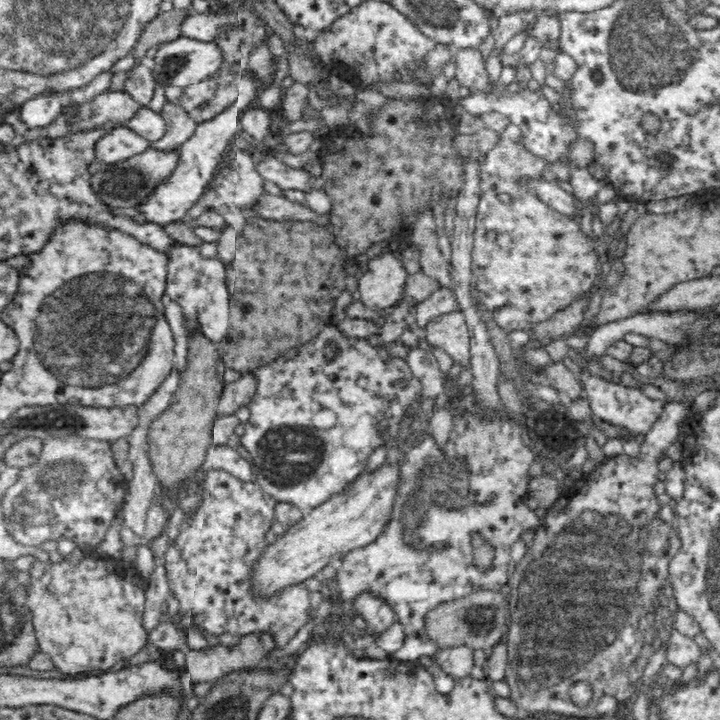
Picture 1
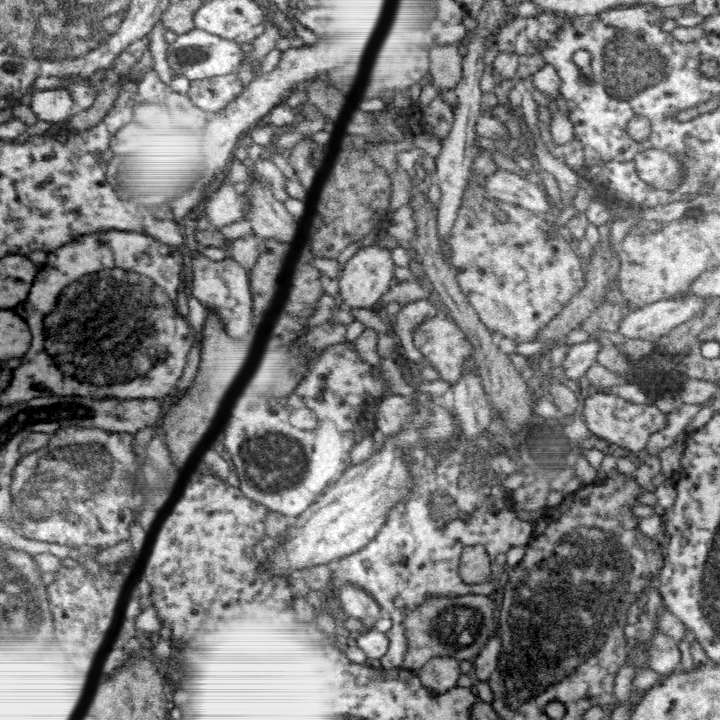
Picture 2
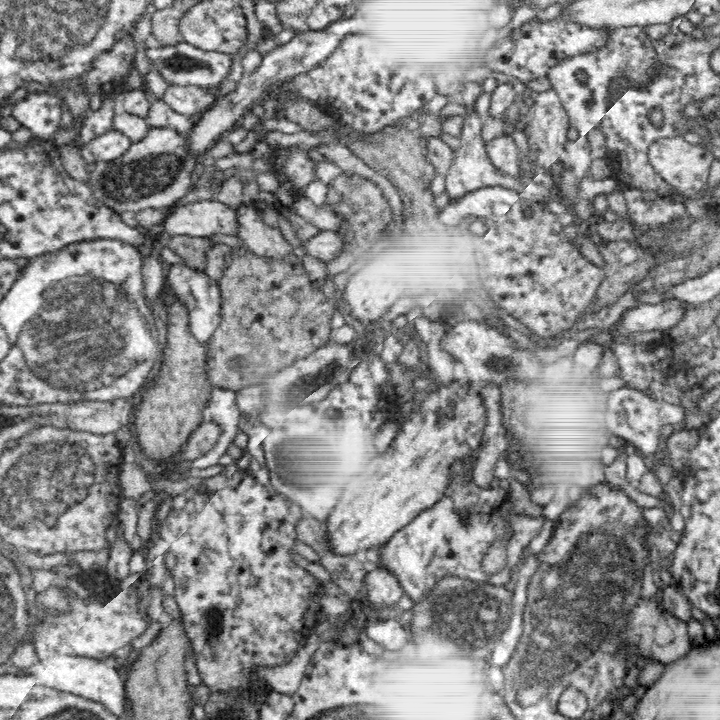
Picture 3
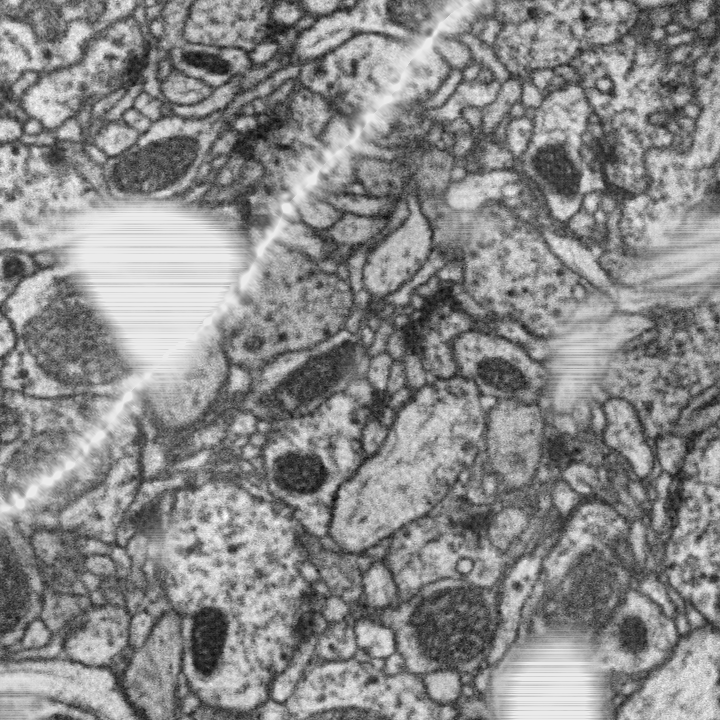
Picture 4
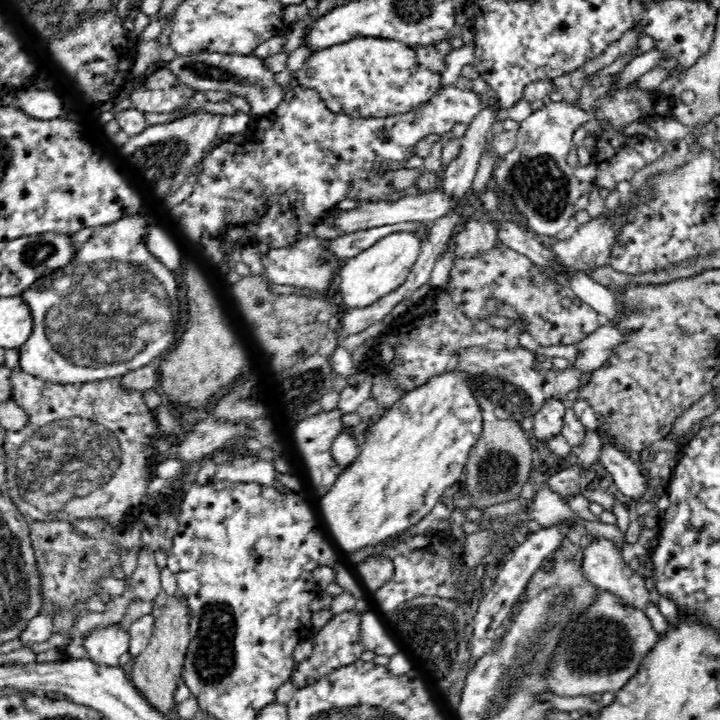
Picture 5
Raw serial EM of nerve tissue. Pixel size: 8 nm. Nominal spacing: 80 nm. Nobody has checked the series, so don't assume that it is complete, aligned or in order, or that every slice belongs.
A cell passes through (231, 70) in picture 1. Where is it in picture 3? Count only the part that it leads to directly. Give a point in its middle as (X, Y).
(184, 100)

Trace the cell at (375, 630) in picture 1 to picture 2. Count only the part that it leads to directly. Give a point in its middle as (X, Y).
(360, 604)

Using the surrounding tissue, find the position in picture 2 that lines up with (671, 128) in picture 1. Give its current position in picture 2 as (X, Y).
(662, 134)

